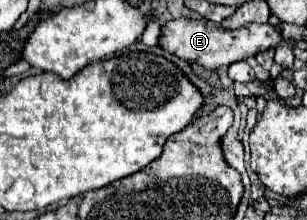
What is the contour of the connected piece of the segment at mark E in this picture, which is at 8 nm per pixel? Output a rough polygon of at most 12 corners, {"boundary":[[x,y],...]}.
{"boundary":[[173,19],[159,45],[219,69],[277,47],[281,27]]}

